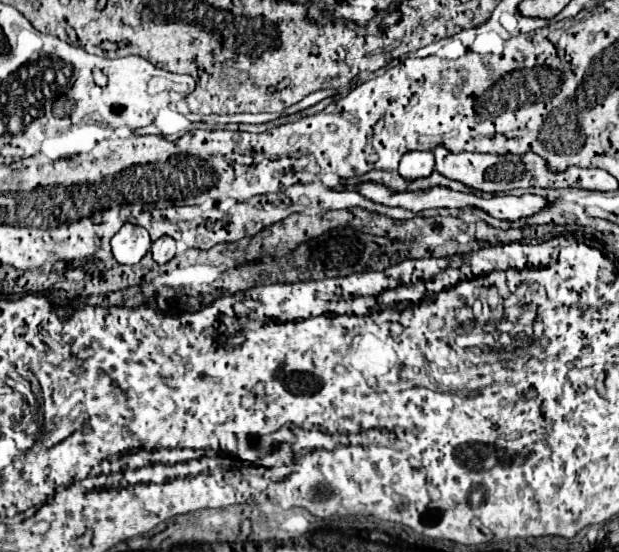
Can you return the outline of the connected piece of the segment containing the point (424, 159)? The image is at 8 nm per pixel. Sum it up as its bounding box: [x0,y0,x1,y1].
[399,150,435,180]

